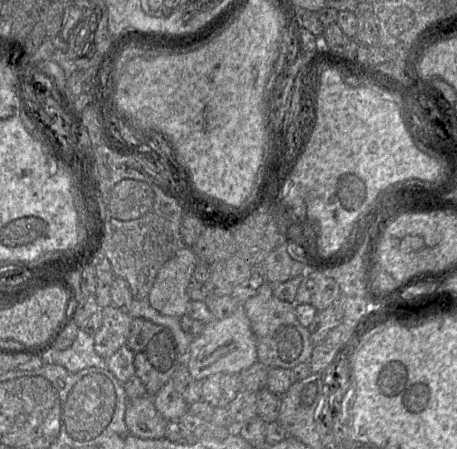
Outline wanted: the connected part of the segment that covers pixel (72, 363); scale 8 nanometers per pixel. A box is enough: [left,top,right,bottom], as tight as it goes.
[57,329,107,373]

